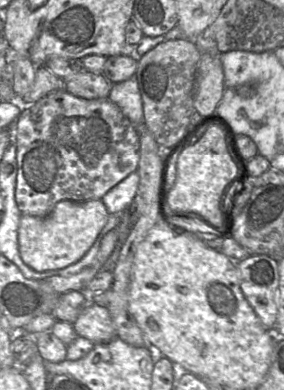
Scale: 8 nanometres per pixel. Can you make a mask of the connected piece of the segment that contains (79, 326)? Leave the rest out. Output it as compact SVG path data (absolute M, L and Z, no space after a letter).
M95 303L89 304L72 326L78 336L93 344L108 343L117 337L108 309Z

